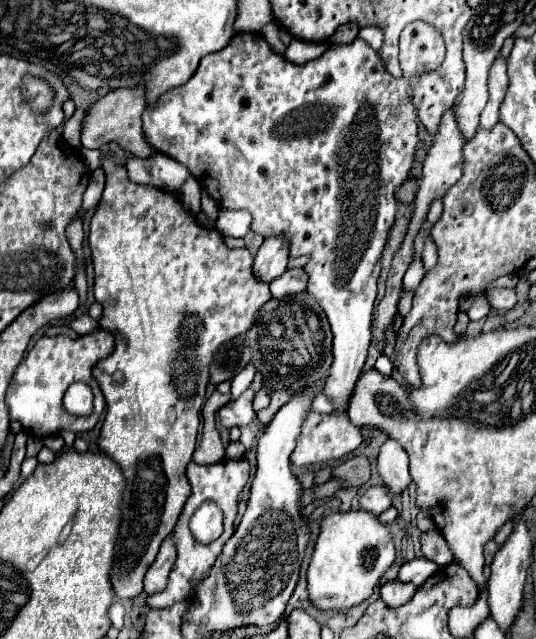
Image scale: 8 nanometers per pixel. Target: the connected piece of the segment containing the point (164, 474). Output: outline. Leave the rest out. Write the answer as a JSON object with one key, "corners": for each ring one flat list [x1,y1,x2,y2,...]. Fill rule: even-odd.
{"corners":[[109,152,107,156,101,158,101,168,105,172,105,190,103,190,103,196,101,196,101,202,99,202,95,214,91,216,91,226,89,226,87,240,89,240,89,248,91,248,93,270,95,270,93,296,103,306,103,314,99,318,99,328,103,328,103,330,113,334,115,348,113,348,113,352,107,358,99,360,91,368,91,374,99,382,101,392,103,392,105,402,107,402,107,414,105,414,105,422,103,422,101,436,99,436,99,448,121,466,123,476,127,478,127,486,125,486,125,492,123,492,123,504,121,504,123,522,121,522,121,530,119,530,119,540,117,540,119,544,117,544,117,550,115,550,115,566,113,566,113,572,111,572,111,582,113,582,115,594,119,598,135,598,135,596,139,596,143,592,143,576,149,570,149,566,153,564,163,538,167,534,171,534,171,530,175,528,175,522,177,522,177,518,179,518,179,514,183,510,183,504,185,504,185,500,187,500,187,496,191,492,191,486,189,486,187,476,185,476,185,468,191,462,191,456,193,456,193,450,195,450,199,414,201,414,201,408,205,404,205,388,207,388,207,382,209,382,211,360,213,360,213,356,215,356,215,352,219,350,221,344,225,344,227,340,247,332,253,326,255,316,261,310,261,306,267,300,271,300,271,292,269,292,269,284,265,284,265,282,261,282,261,280,257,280,253,276,253,272,251,272,253,258,251,258,249,250,247,248,243,248,243,252,231,250,223,242,223,236,215,228,213,230,205,230,203,226,199,226,195,216,189,210,183,208,183,204,177,200,177,196,173,192,169,194,169,192,159,190,155,186,145,186,145,184,131,182,129,176,127,176,125,166,117,160,117,156,113,152]]}

